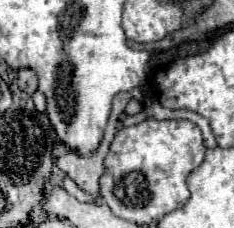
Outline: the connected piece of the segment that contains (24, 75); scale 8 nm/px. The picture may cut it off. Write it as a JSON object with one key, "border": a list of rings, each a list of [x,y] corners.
{"border":[[[20,69],[20,71],[18,71],[18,87],[20,87],[22,91],[26,91],[28,95],[32,95],[32,93],[36,91],[36,87],[38,87],[38,77],[36,77],[36,73],[34,73],[32,69]]]}

